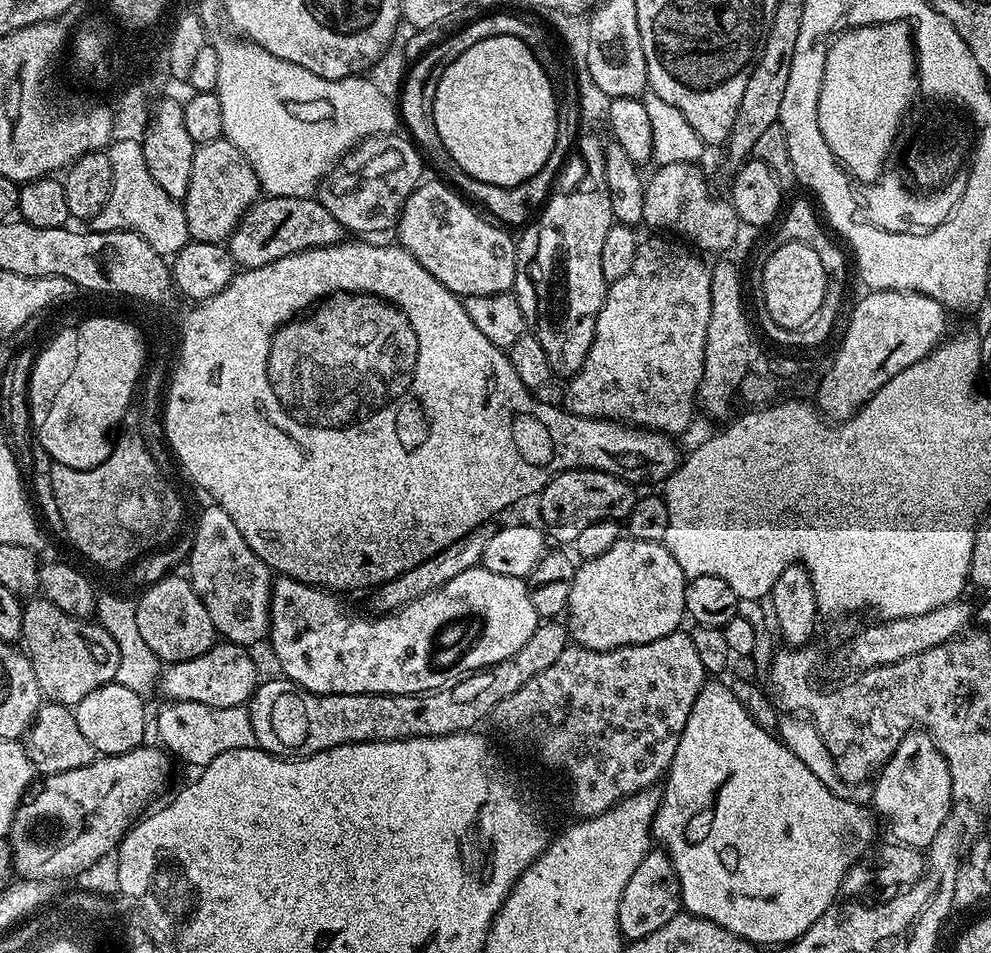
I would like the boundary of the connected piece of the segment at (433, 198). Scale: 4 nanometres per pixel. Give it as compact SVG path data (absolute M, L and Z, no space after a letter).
M425 179L408 193L398 217L400 247L426 266L426 270L430 270L430 274L434 274L434 278L455 296L467 298L511 293L516 287L517 241L513 237L511 240L503 227L481 215L443 179L435 179Z

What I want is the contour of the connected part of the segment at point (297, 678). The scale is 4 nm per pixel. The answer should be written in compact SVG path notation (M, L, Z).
M482 567L471 568L458 578L446 582L446 586L438 586L438 590L430 590L430 594L422 594L414 602L410 602L405 608L400 608L391 614L380 614L377 620L355 620L352 616L347 616L340 608L324 608L320 612L320 604L328 600L329 593L323 588L316 588L313 584L303 584L289 576L280 576L272 582L272 622L270 625L270 641L272 640L272 652L276 655L276 660L280 663L280 668L285 677L293 680L300 688L305 688L311 692L317 692L323 696L330 694L378 694L379 696L393 696L394 694L414 694L415 692L435 692L481 668L489 668L491 664L501 664L503 660L508 660L534 634L538 617L534 610L532 593L525 581L518 576L507 576L506 574L494 574L490 570Z

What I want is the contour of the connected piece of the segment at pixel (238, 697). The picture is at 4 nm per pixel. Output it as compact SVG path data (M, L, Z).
M213 643L212 648L206 650L206 654L198 654L198 658L169 663L158 681L159 691L164 691L169 701L189 700L214 707L247 705L258 687L256 664L248 652L251 651L242 644Z

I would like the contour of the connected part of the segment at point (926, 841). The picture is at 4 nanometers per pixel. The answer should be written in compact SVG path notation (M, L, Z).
M907 732L894 754L879 770L874 782L871 807L883 823L884 820L888 823L892 831L891 839L897 844L927 849L934 842L934 834L938 834L938 830L942 830L942 826L953 815L950 766L929 732Z

